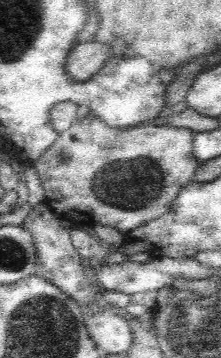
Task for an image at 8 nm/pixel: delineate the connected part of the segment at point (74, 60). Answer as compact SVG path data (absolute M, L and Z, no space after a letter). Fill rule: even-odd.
M77 42L67 56L66 70L75 81L87 81L103 69L110 57L113 53L109 42Z

